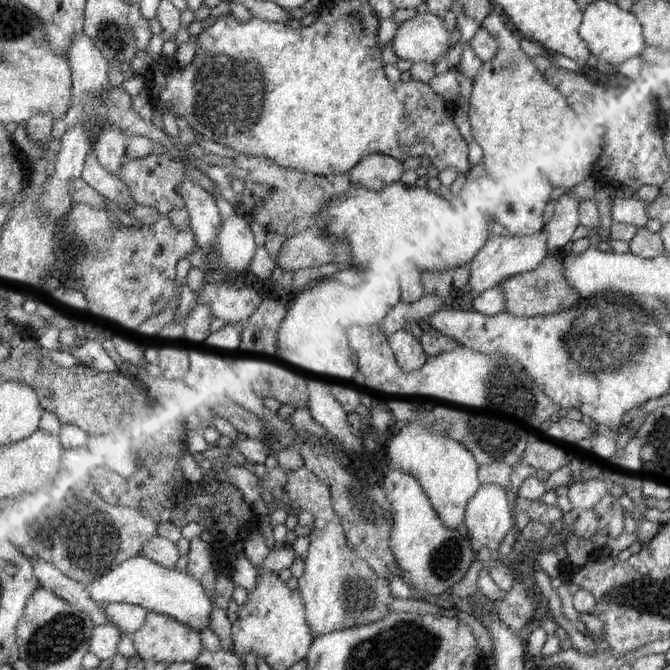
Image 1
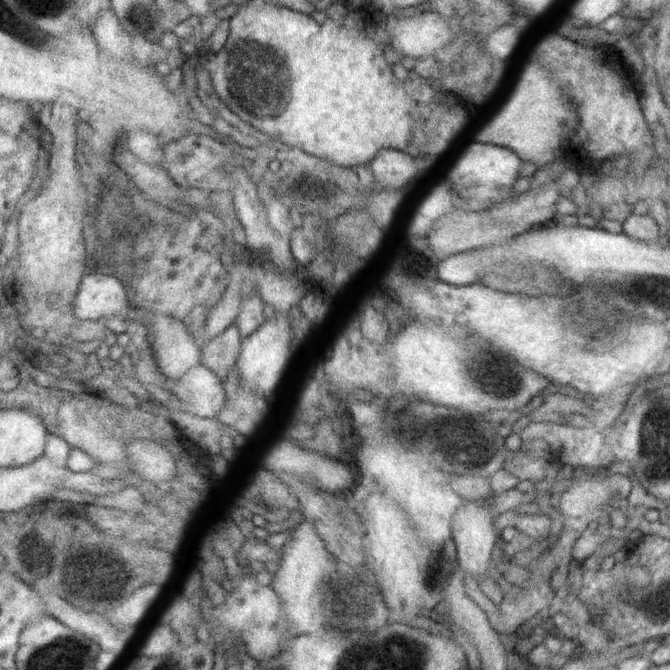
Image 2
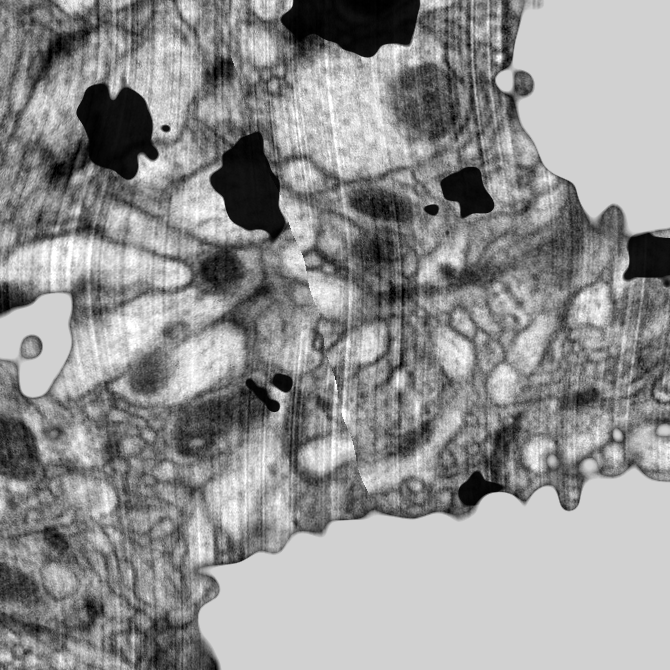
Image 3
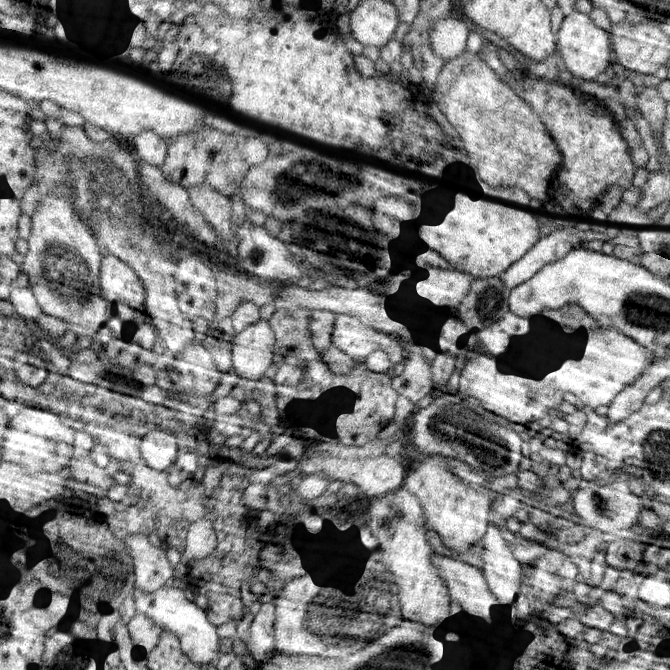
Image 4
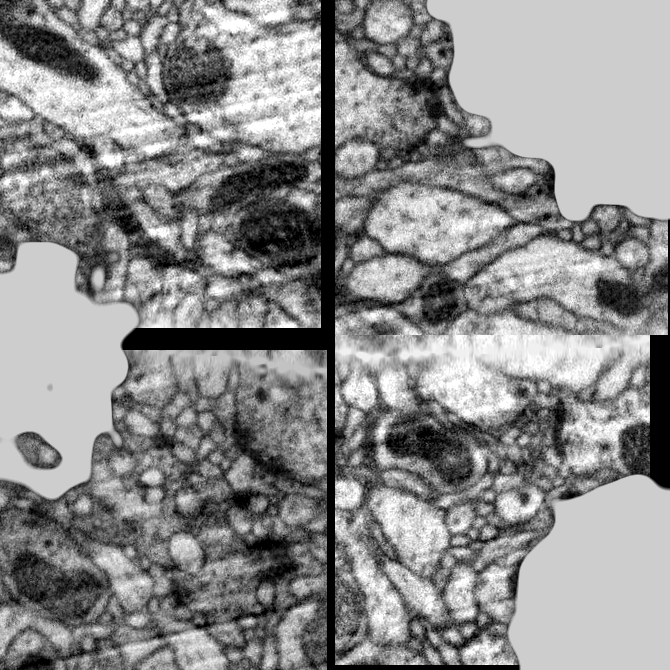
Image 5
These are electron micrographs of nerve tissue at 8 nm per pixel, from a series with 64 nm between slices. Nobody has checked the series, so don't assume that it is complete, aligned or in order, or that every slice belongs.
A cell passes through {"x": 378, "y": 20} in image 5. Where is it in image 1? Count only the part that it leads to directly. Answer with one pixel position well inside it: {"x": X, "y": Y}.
{"x": 424, "y": 39}

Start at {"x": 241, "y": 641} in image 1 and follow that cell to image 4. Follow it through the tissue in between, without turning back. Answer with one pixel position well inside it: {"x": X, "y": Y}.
{"x": 262, "y": 639}

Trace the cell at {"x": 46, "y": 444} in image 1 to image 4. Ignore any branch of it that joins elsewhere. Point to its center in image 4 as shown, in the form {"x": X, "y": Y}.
{"x": 10, "y": 486}

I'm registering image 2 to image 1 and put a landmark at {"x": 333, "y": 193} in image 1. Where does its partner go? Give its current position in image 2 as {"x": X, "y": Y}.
{"x": 359, "y": 184}

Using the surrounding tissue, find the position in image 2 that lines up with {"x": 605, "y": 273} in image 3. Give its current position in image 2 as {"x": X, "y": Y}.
{"x": 92, "y": 264}

